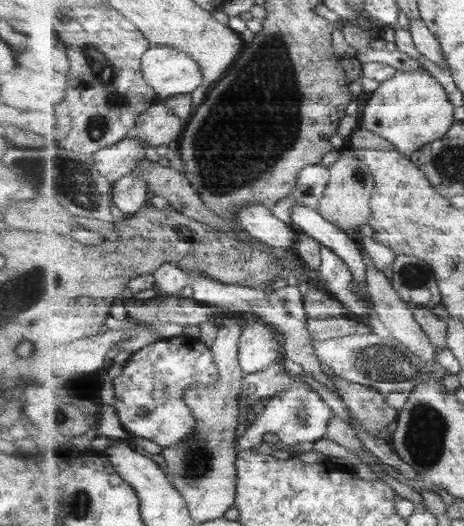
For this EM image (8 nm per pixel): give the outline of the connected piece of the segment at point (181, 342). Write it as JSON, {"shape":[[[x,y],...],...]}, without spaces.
{"shape":[[[182,334],[150,343],[124,364],[124,372],[113,380],[114,408],[133,436],[153,440],[162,448],[176,446],[197,430],[198,421],[185,401],[185,392],[195,386],[211,386],[219,379],[219,368],[208,347],[197,337]]]}

